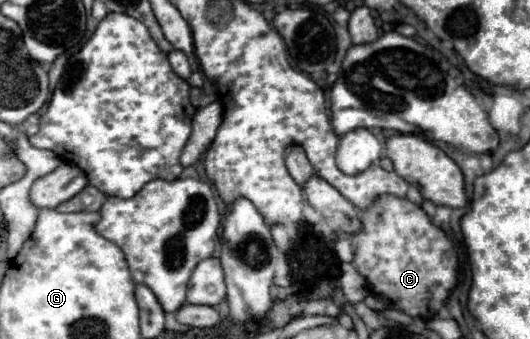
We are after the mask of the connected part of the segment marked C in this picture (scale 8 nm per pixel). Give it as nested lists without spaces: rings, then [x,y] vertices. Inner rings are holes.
[[[390,194],[378,196],[370,206],[366,206],[366,210],[360,210],[358,220],[362,224],[360,230],[350,234],[350,242],[354,248],[352,262],[358,274],[368,282],[370,290],[374,290],[376,298],[412,318],[430,320],[432,316],[440,314],[450,292],[458,284],[458,250],[448,234],[438,224],[434,224],[420,206],[416,206],[408,198],[398,198]]]

